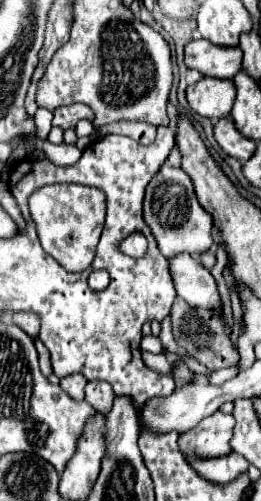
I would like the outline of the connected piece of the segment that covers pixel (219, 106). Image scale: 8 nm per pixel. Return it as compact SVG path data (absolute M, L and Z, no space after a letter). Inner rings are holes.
M202 77L196 85L186 89L186 99L190 107L208 119L228 117L232 111L232 103L236 97L234 81L216 79L216 77Z

